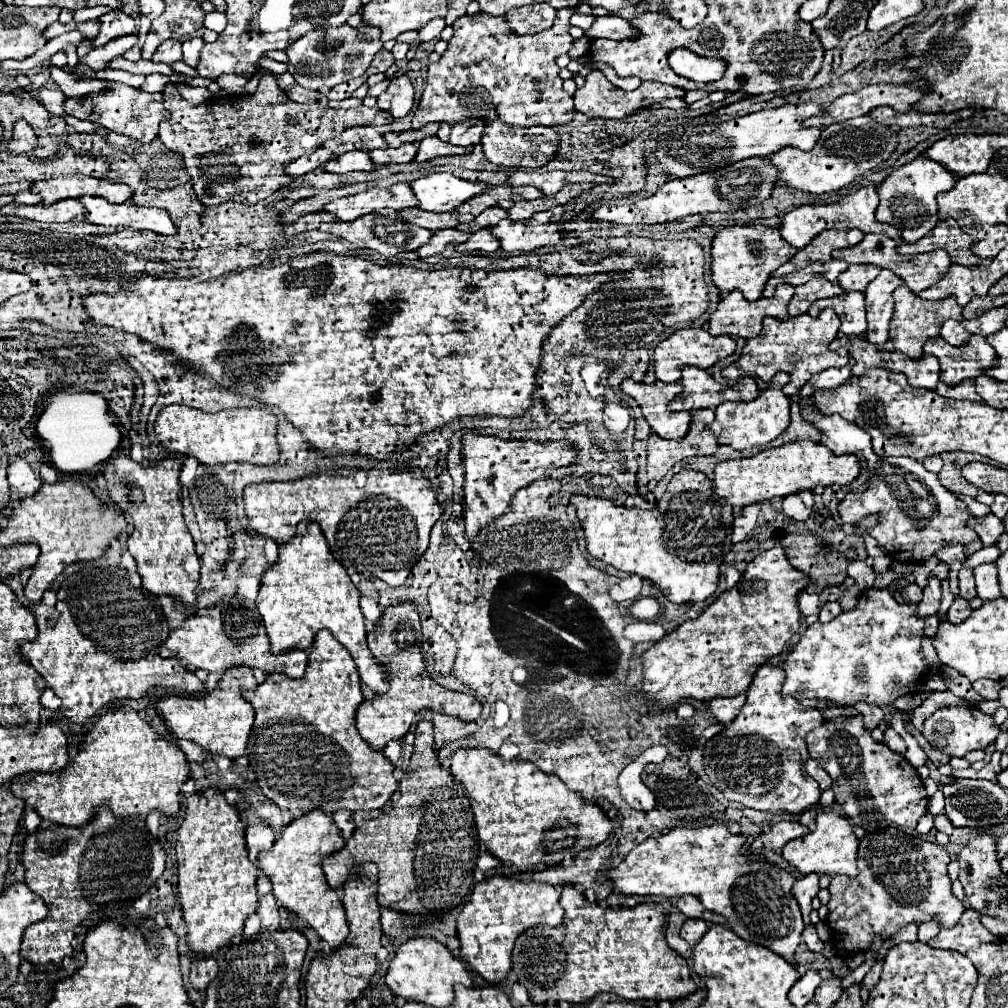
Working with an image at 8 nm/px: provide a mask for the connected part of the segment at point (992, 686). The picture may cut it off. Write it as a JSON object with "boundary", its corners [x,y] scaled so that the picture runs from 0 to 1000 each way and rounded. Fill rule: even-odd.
{"boundary":[[[971,674],[964,678],[965,684],[979,694],[990,694],[993,683],[991,676]]]}

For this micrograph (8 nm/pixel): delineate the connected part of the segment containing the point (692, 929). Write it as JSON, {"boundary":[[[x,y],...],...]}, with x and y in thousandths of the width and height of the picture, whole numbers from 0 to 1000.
{"boundary":[[[682,912],[676,920],[676,932],[680,932],[684,938],[689,938],[691,932],[701,924],[701,916],[697,912]]]}

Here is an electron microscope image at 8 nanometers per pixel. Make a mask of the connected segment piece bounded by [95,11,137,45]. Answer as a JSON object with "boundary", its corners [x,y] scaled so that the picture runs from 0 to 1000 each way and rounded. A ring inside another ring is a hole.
{"boundary":[[[122,11],[108,13],[108,15],[104,15],[104,21],[102,21],[102,27],[94,39],[94,45],[102,45],[108,39],[114,39],[116,35],[132,33],[134,29],[136,29],[136,25],[134,25],[134,19],[130,15],[124,15]]]}

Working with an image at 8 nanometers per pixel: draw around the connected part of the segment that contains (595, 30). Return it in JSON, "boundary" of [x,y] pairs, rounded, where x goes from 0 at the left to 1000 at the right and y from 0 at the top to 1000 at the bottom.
{"boundary":[[[598,15],[598,17],[590,17],[588,25],[586,25],[586,39],[592,37],[602,37],[602,39],[620,39],[620,37],[628,37],[628,29],[626,23],[622,19],[616,19],[612,15]]]}

